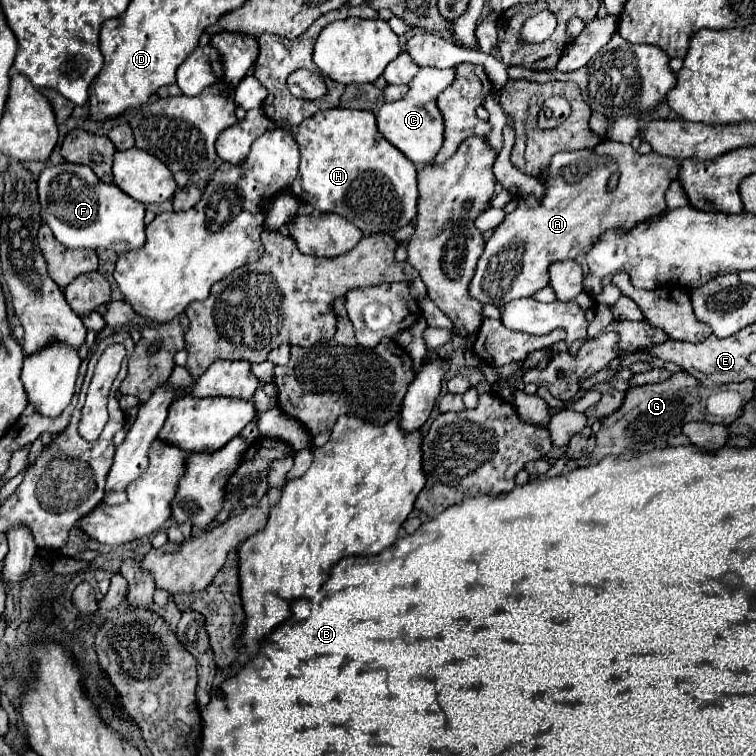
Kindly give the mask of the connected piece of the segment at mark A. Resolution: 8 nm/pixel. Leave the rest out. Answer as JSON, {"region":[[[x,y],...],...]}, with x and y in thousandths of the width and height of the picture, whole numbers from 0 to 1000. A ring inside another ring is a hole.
{"region":[[[796,185],[786,196],[762,198],[762,201],[741,201],[728,212],[728,220],[717,230],[720,241],[720,262],[709,262],[704,257],[683,259],[685,275],[675,280],[664,296],[656,299],[653,312],[643,320],[640,336],[632,344],[632,354],[622,373],[622,392],[638,402],[667,405],[675,397],[704,392],[709,384],[725,378],[725,352],[735,344],[759,344],[767,331],[778,331],[778,325],[788,317],[788,312],[799,310],[807,302],[836,302],[839,294],[868,286],[881,278],[878,254],[886,241],[897,235],[899,214],[884,206],[873,206],[868,201],[847,204],[831,190]],[[810,230],[817,230],[817,246],[804,251],[804,238]]]}

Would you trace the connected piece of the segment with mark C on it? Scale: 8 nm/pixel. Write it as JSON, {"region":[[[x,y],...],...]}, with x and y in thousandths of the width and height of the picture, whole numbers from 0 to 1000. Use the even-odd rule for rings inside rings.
{"region":[[[556,90],[556,95],[545,103],[542,119],[534,130],[526,135],[511,135],[500,151],[500,172],[503,177],[521,190],[526,198],[534,201],[537,209],[542,209],[548,217],[566,217],[574,212],[574,206],[582,201],[587,188],[587,156],[577,138],[579,124],[598,111],[601,90],[579,93],[579,90]]]}

